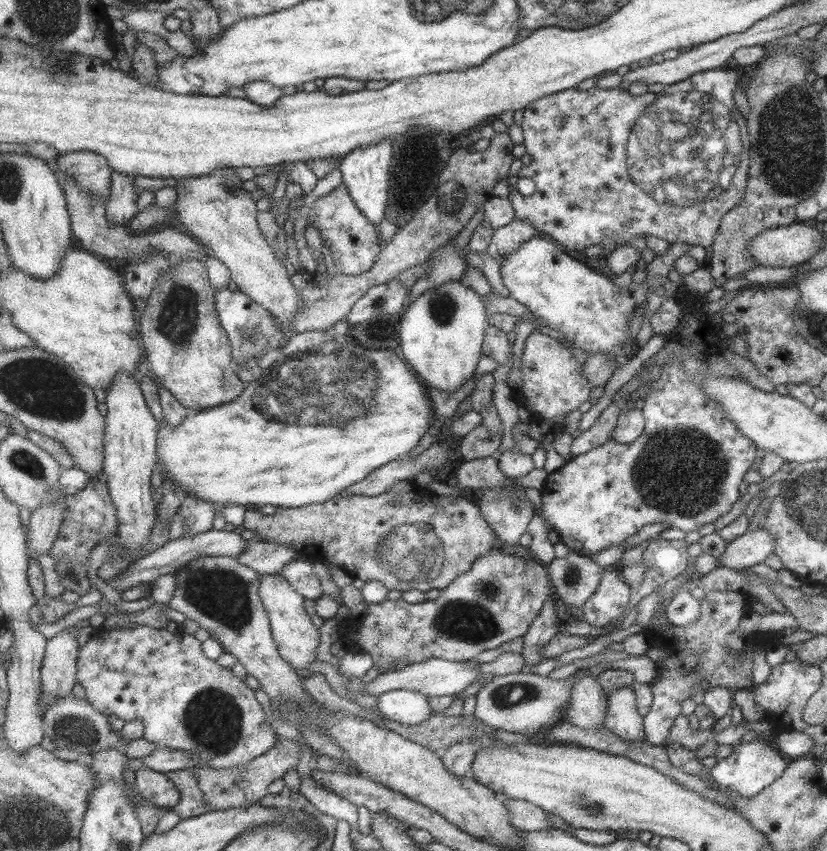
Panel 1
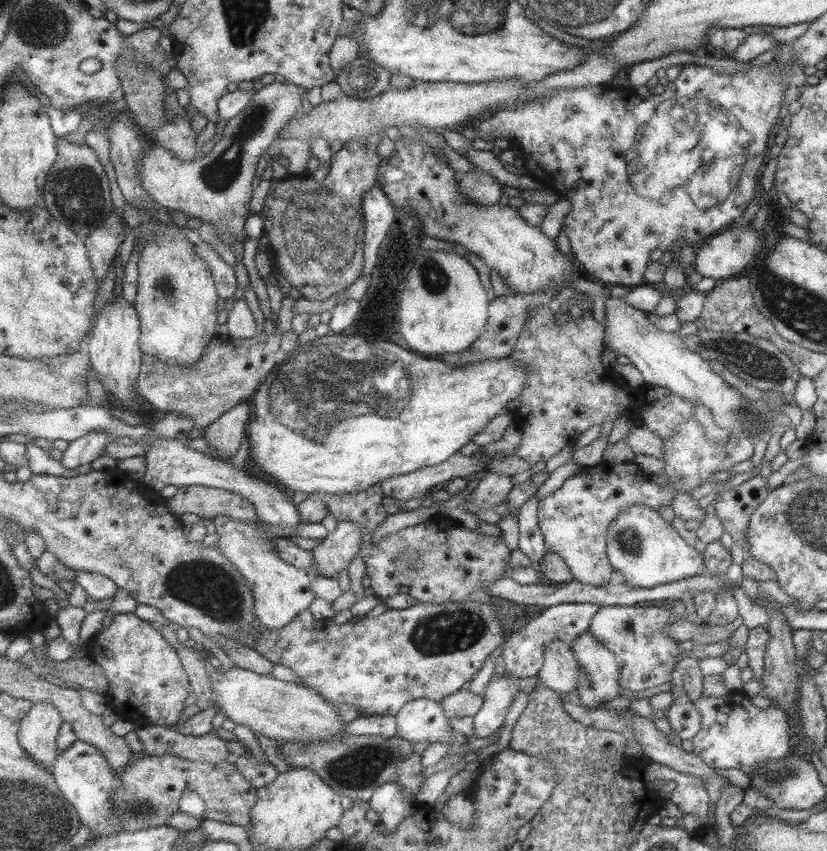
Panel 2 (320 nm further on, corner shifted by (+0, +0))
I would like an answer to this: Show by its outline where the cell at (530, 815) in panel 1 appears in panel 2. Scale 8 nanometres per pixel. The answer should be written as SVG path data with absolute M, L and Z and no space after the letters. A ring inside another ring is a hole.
M415 698L406 702L394 717L398 737L413 743L423 740L428 740L429 743L452 742L448 721L439 701Z

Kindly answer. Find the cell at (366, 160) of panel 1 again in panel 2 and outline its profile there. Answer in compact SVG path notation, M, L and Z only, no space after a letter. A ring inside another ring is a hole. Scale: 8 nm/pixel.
M378 183L372 186L363 197L363 214L366 218L363 276L370 278L378 261L379 246L381 246L395 214L393 203L390 202L382 187L378 186Z

